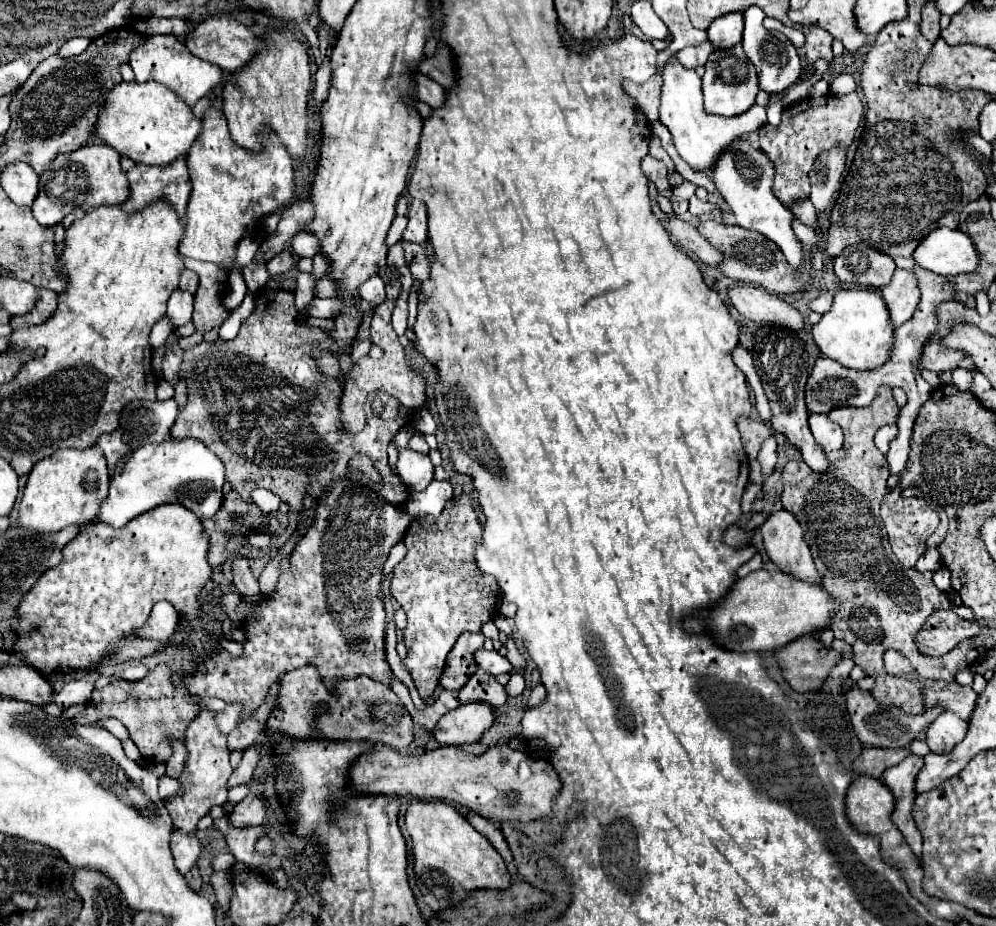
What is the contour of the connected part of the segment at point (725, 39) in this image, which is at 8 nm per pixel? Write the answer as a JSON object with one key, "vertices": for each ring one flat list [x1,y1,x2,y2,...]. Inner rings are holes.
{"vertices":[[728,13,726,17,718,17,718,21,714,21,714,25,710,25,706,33,708,33,708,39,718,49,726,49,742,41,742,31,744,31,742,13]]}

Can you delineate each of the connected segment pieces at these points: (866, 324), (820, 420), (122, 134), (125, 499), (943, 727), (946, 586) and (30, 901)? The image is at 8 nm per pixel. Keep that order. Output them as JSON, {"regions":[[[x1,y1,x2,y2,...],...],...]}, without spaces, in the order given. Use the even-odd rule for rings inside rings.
{"regions":[[[838,291,832,309,812,327,812,335,820,353,828,359,834,359,848,369,874,369,888,359,894,329,888,321,888,309,880,293]],[[812,413,810,415,810,431,812,431,816,443,822,445,822,449,826,453,838,451,842,447,842,441,844,441,842,429,838,425,834,425,828,419,828,415,816,415,816,413]],[[154,81,150,83,120,83,110,91,110,97,106,99,106,109,98,115,98,125,94,125,94,137,116,149,122,157,130,157,134,163,144,165,166,165,176,161,178,157,186,157,190,145,200,135,202,121,192,115,192,109,180,101,170,89,164,85,158,85]],[[168,437,162,445,142,445,132,455,128,453,122,457,122,461,118,461,116,471,110,477,108,497,102,501,102,509,98,511,96,521,118,529,140,513,170,501,178,501,198,517,210,519,222,505,222,485,224,465,204,443,196,439,172,441]],[[940,713,928,727,926,743,934,753,950,753,966,735,966,721,954,713]],[[941,566,938,570,934,571,933,581,941,591,949,592,952,589,951,573,944,566]],[[12,895,10,899,18,909,34,909,36,907,36,899,32,895]]]}

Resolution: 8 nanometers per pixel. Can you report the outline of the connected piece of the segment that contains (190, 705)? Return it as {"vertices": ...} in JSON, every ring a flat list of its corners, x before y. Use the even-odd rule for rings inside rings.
{"vertices":[[160,667,150,671,140,681,118,681,106,685,104,689,94,691,94,697,98,697,98,701,90,701,88,709,76,717,76,723,92,725,94,721,114,717,124,723,130,733,130,739,136,743,142,757,156,757,156,763,164,763,172,755,172,747,166,741,166,733,172,733,176,739,182,739,190,721,194,721,194,717,198,715,198,705,194,703,188,689,182,683,174,687,170,675]]}

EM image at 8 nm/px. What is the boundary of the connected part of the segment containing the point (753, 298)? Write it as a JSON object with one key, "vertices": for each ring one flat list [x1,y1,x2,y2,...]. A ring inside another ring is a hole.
{"vertices":[[738,285,738,287,728,289,728,303,732,303,736,311,750,321,776,323,780,327,796,329,796,331,804,329,802,315,790,303,758,287]]}

